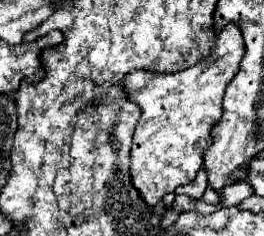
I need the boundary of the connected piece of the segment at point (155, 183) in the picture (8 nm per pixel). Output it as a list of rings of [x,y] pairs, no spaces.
[[[228,24],[218,34],[210,54],[188,70],[164,74],[134,70],[122,78],[122,88],[128,100],[138,104],[140,108],[140,120],[132,134],[130,148],[130,180],[150,208],[154,208],[166,194],[174,192],[178,186],[184,186],[196,178],[200,170],[200,152],[204,152],[204,148],[208,148],[212,140],[208,136],[208,128],[212,128],[212,124],[220,120],[224,88],[230,84],[232,76],[236,74],[236,68],[240,68],[240,56],[244,56],[244,40],[240,40],[240,28],[236,28],[236,24]]]

